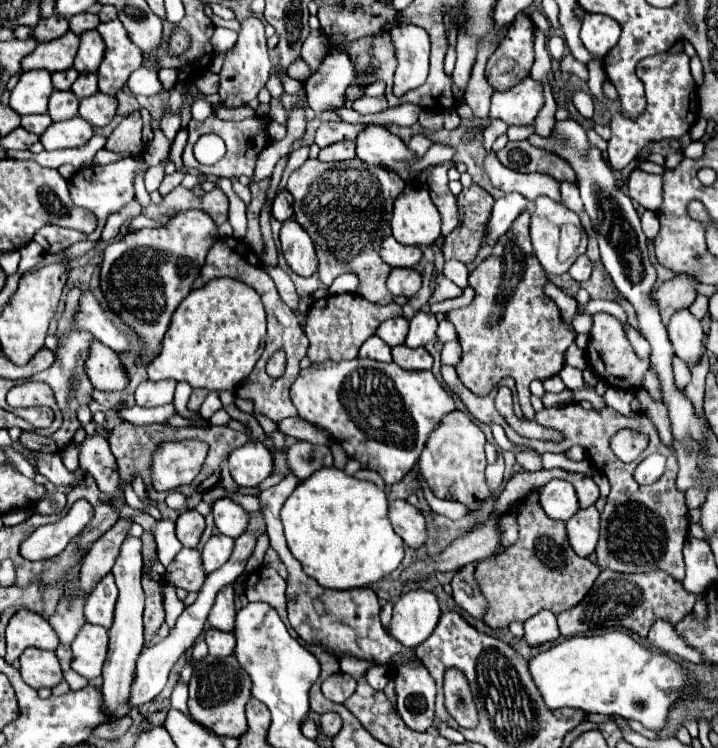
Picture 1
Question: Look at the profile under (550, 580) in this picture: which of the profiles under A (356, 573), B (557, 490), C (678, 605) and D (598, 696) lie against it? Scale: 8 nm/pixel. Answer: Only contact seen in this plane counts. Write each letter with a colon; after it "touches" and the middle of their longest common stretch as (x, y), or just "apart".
A: apart
B: touches (546, 513)
C: touches (584, 595)
D: apart

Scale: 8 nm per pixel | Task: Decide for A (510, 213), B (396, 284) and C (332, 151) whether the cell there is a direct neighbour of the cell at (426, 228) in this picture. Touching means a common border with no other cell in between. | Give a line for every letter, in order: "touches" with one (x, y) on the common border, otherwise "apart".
A: apart
B: apart
C: apart

